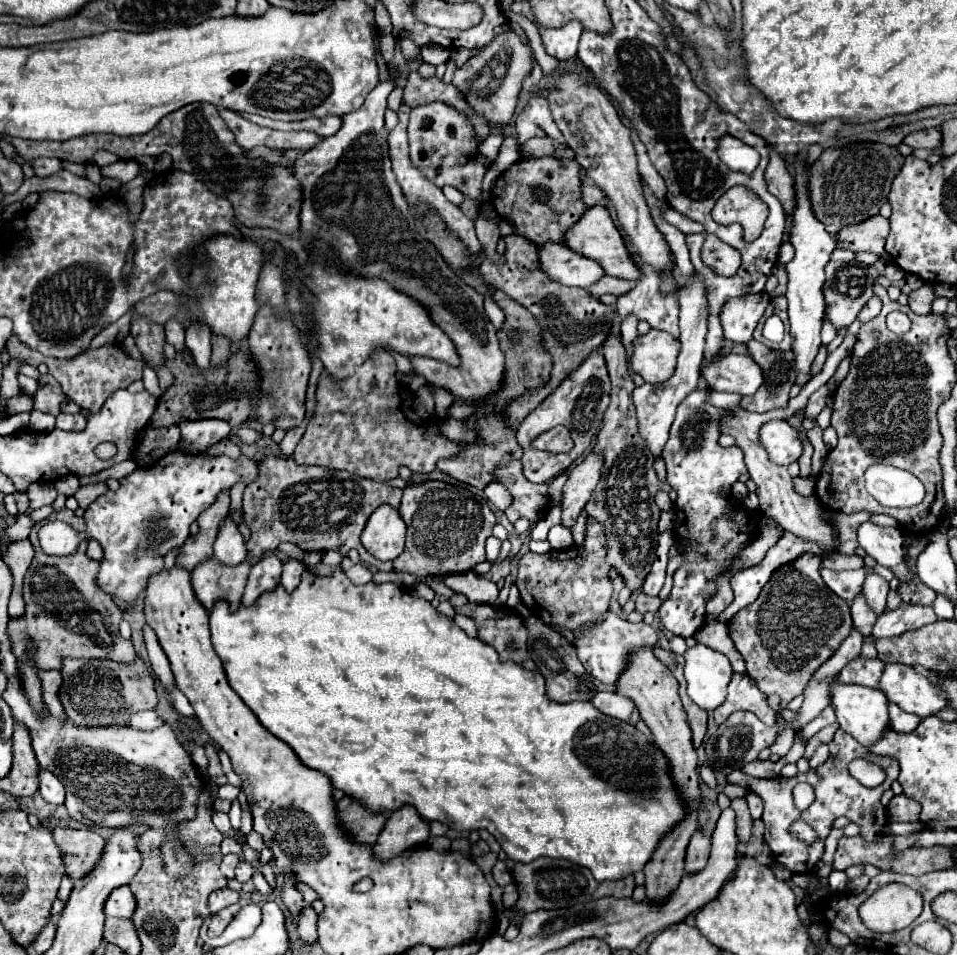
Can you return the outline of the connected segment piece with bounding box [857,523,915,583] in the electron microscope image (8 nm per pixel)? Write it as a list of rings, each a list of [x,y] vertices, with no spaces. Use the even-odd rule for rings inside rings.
[[[863,523],[859,527],[859,545],[867,551],[867,555],[875,557],[875,561],[893,571],[893,575],[901,583],[911,583],[913,573],[903,557],[903,535],[897,527],[877,527],[873,523]]]

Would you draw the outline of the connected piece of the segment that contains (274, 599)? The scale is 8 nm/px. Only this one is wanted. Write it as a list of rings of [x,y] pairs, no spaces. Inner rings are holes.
[[[317,563],[305,569],[301,585],[293,593],[285,593],[285,589],[281,589],[279,585],[279,589],[275,589],[273,593],[263,593],[255,601],[255,605],[239,607],[233,613],[227,603],[217,601],[217,607],[213,607],[211,611],[211,637],[215,653],[223,661],[229,685],[257,715],[259,723],[277,739],[285,741],[305,767],[327,775],[335,789],[343,791],[347,797],[357,799],[373,815],[397,811],[403,805],[413,805],[421,819],[429,823],[439,821],[455,831],[487,829],[499,841],[501,849],[511,861],[531,863],[539,857],[565,859],[591,869],[597,883],[619,881],[635,875],[637,871],[643,871],[661,839],[685,819],[687,801],[677,791],[677,785],[669,773],[669,759],[651,739],[647,739],[627,721],[605,717],[587,701],[551,701],[545,695],[545,683],[539,671],[527,671],[513,661],[501,661],[491,645],[467,637],[453,623],[453,619],[439,615],[429,601],[413,597],[409,595],[409,591],[399,589],[393,583],[369,583],[357,587],[347,579],[341,565],[331,567],[325,563]]]

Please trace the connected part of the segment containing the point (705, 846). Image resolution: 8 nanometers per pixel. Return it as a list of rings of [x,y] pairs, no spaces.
[[[695,831],[691,837],[691,843],[687,847],[685,871],[691,875],[691,873],[699,873],[701,869],[705,869],[709,851],[711,851],[711,839],[703,831]]]

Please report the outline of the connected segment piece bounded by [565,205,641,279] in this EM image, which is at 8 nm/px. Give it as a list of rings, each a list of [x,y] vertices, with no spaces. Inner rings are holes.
[[[595,205],[591,209],[587,209],[585,217],[581,221],[577,221],[575,229],[569,229],[569,235],[565,235],[565,241],[567,241],[569,249],[601,263],[605,273],[611,277],[621,277],[621,279],[639,279],[641,277],[639,267],[633,263],[633,259],[625,247],[621,231],[615,227],[607,207],[603,207],[603,205]]]

